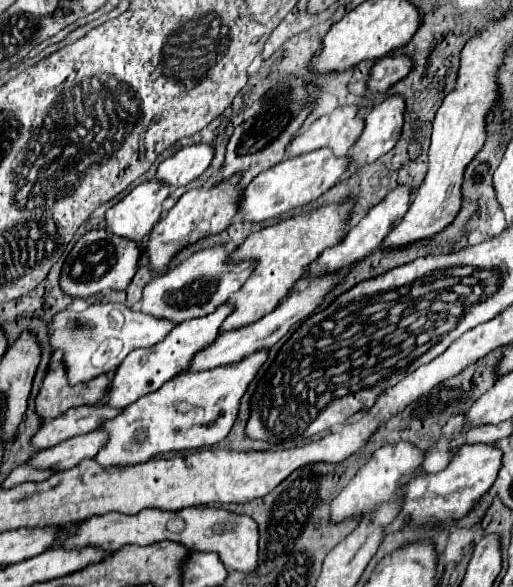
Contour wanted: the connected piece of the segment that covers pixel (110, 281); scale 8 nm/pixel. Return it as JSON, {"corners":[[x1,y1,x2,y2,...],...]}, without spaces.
{"corners":[[90,230,68,254,60,276,60,286,72,298,92,298,106,290,126,290,138,270,138,260,142,254,142,244,120,238,110,230]]}

